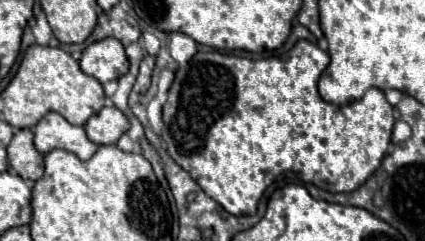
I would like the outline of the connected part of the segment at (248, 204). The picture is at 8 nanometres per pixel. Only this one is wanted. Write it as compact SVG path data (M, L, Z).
M298 41L286 55L258 61L220 51L196 53L186 67L176 71L164 105L162 139L168 143L168 155L232 215L254 215L266 187L284 171L296 171L306 183L334 193L360 189L386 155L394 107L380 89L366 91L364 99L346 107L324 101L318 93L318 79L328 63L328 53L310 41Z

